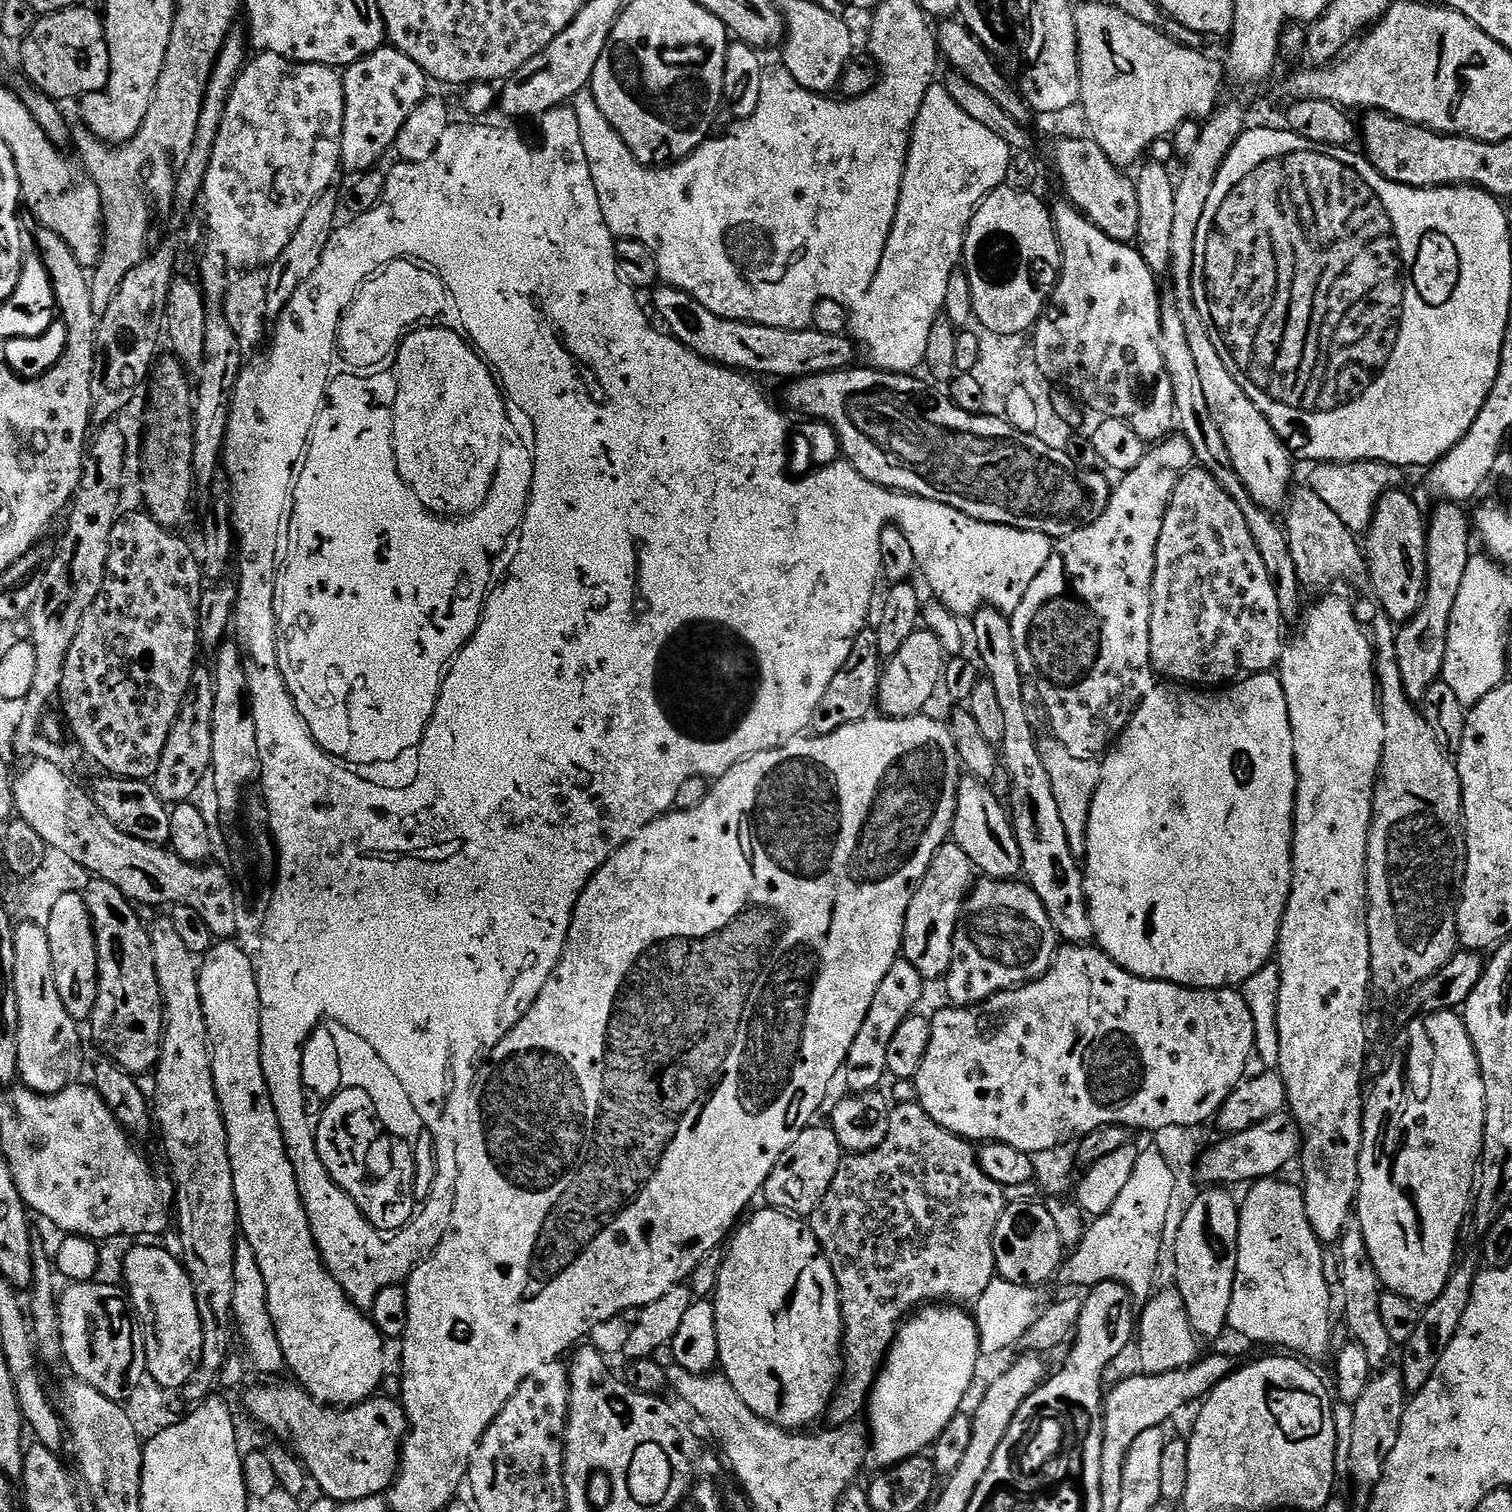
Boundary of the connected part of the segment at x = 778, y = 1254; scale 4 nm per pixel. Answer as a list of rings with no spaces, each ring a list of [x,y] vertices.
[[[767,1206],[761,1208],[761,1212],[753,1211],[735,1229],[716,1280],[718,1364],[721,1369],[724,1367],[723,1379],[730,1388],[732,1383],[740,1404],[750,1406],[754,1414],[779,1428],[804,1430],[807,1424],[827,1413],[842,1376],[844,1319],[840,1291],[834,1270],[811,1227],[787,1212],[777,1212]]]

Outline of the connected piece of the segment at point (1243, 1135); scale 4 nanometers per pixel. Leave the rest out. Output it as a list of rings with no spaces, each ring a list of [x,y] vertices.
[[[1287,1111],[1271,1115],[1263,1119],[1249,1130],[1231,1133],[1222,1142],[1209,1149],[1207,1147],[1197,1162],[1197,1179],[1206,1186],[1232,1186],[1228,1184],[1252,1184],[1258,1180],[1271,1179],[1280,1174],[1280,1170],[1286,1167],[1295,1157],[1303,1151],[1303,1132],[1300,1124]]]

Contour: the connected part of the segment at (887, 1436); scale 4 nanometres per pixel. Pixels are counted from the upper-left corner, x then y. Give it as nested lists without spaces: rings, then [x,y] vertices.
[[[924,1306],[915,1314],[909,1315],[904,1323],[900,1325],[896,1339],[892,1341],[892,1346],[884,1358],[883,1365],[876,1377],[876,1383],[872,1385],[872,1391],[869,1395],[866,1405],[866,1417],[868,1416],[867,1431],[870,1433],[870,1456],[874,1461],[876,1459],[877,1469],[887,1470],[897,1464],[908,1460],[911,1456],[921,1455],[928,1447],[943,1434],[948,1428],[948,1423],[956,1416],[956,1411],[964,1404],[964,1399],[968,1396],[968,1391],[972,1388],[972,1383],[976,1380],[976,1367],[982,1361],[980,1351],[980,1335],[976,1329],[975,1319],[963,1312],[960,1306]]]

